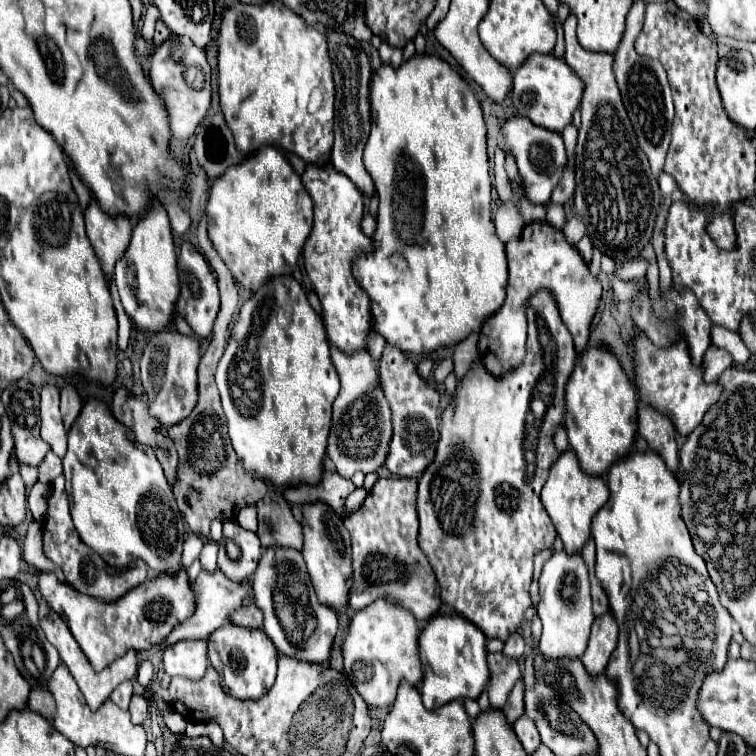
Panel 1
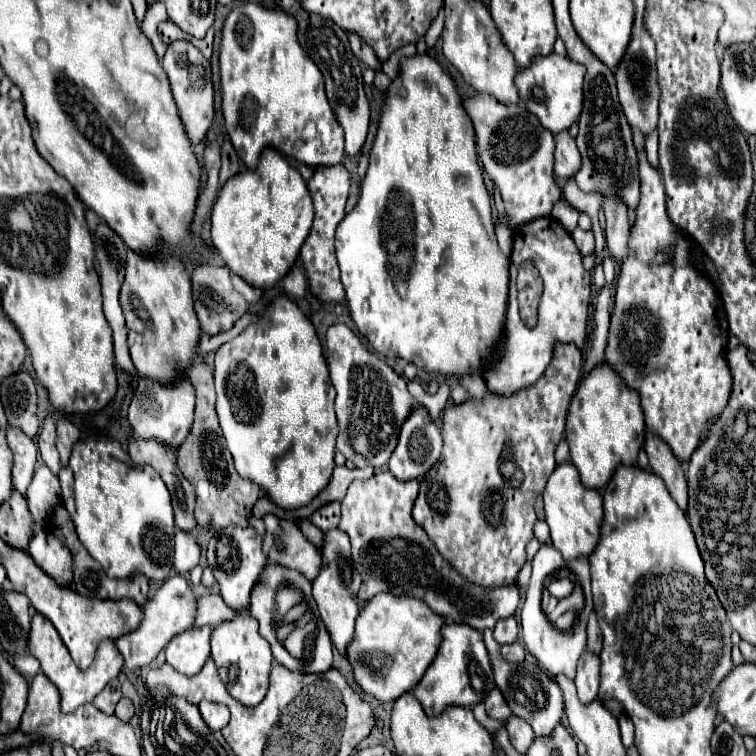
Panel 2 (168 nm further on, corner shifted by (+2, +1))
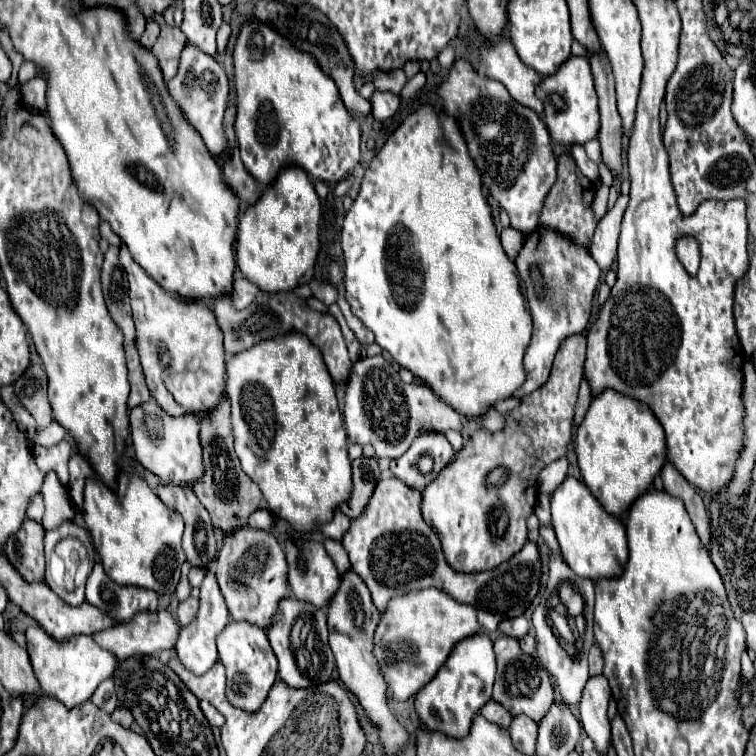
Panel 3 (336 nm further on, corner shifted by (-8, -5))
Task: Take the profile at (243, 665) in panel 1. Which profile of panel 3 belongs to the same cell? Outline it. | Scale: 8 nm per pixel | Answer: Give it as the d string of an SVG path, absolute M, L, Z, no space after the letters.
M232 621L226 629L218 635L218 653L220 661L226 667L226 697L228 701L244 711L258 711L266 701L272 685L278 677L278 661L268 643L266 631L254 627L250 623Z

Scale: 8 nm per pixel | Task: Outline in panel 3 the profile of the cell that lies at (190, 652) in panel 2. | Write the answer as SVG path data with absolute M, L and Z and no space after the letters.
M208 571L202 585L200 585L200 611L198 611L198 617L188 627L182 627L180 639L176 643L178 659L190 673L204 675L218 661L216 637L228 625L228 617L230 617L230 613L228 613L228 607L226 607L226 603L222 599L216 575L212 571Z

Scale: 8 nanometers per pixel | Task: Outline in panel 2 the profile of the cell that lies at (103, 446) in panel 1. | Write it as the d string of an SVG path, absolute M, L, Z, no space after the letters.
M94 433L80 439L74 449L68 467L72 469L70 493L74 499L74 509L70 517L76 525L78 539L88 549L88 553L102 565L108 577L124 579L136 573L144 573L150 581L164 581L170 575L174 559L174 513L170 503L170 493L160 481L160 475L150 467L135 468L128 451L118 441Z

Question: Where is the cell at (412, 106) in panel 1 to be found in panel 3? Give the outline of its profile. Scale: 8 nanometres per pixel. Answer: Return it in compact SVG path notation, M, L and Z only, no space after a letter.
M424 105L398 125L398 129L384 143L384 147L376 153L376 157L372 159L372 163L364 175L360 193L354 199L352 209L344 217L340 245L344 251L346 299L352 307L352 313L376 335L376 343L384 351L388 351L400 367L412 371L416 377L426 381L442 401L452 405L458 413L466 415L468 419L476 419L488 407L492 407L496 401L508 399L520 389L520 385L524 383L522 359L524 359L524 353L530 345L532 319L530 319L530 311L526 309L526 301L522 295L516 265L514 265L514 261L508 259L508 255L504 253L504 249L500 245L500 237L494 227L492 209L482 193L480 173L476 169L476 163L468 155L466 141L462 137L460 125L454 117L446 115L442 110L439 112L436 106Z

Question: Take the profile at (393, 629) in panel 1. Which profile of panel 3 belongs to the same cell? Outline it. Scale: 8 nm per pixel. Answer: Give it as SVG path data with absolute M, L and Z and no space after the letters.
M426 589L394 597L374 633L374 657L392 699L406 701L416 695L438 673L454 645L476 633L480 633L480 627L474 619L474 609L454 601L442 591Z

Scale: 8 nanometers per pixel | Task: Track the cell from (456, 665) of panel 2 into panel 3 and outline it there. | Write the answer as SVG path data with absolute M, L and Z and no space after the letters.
M478 633L462 639L440 667L436 677L416 695L416 713L424 727L444 733L448 737L462 739L468 735L474 715L492 699L492 687L496 677L496 657L488 635Z

